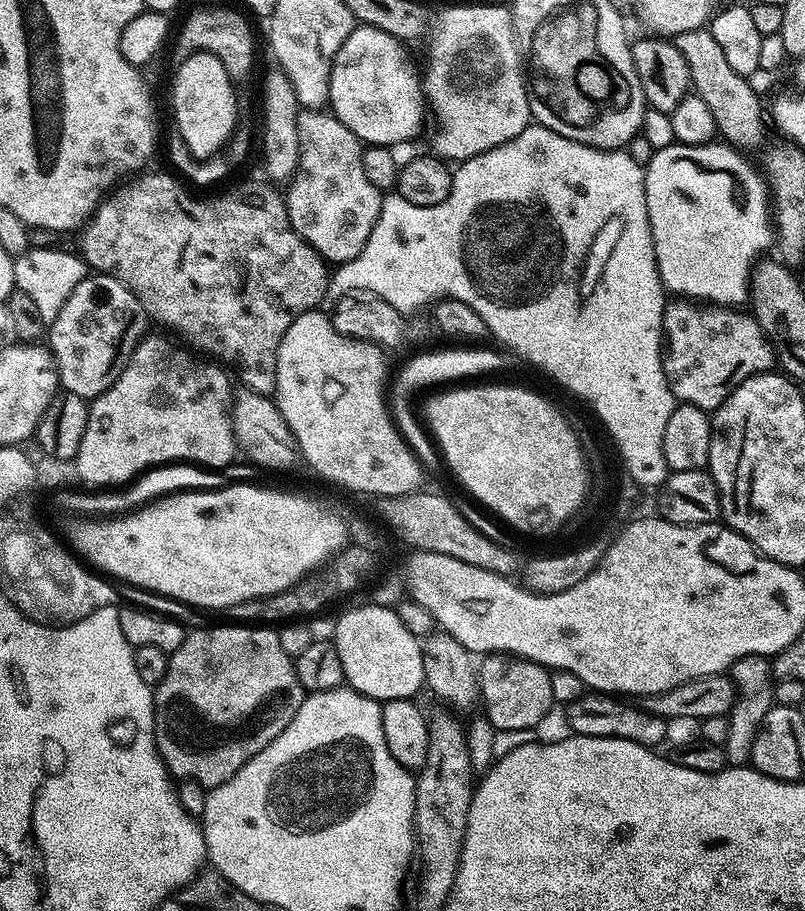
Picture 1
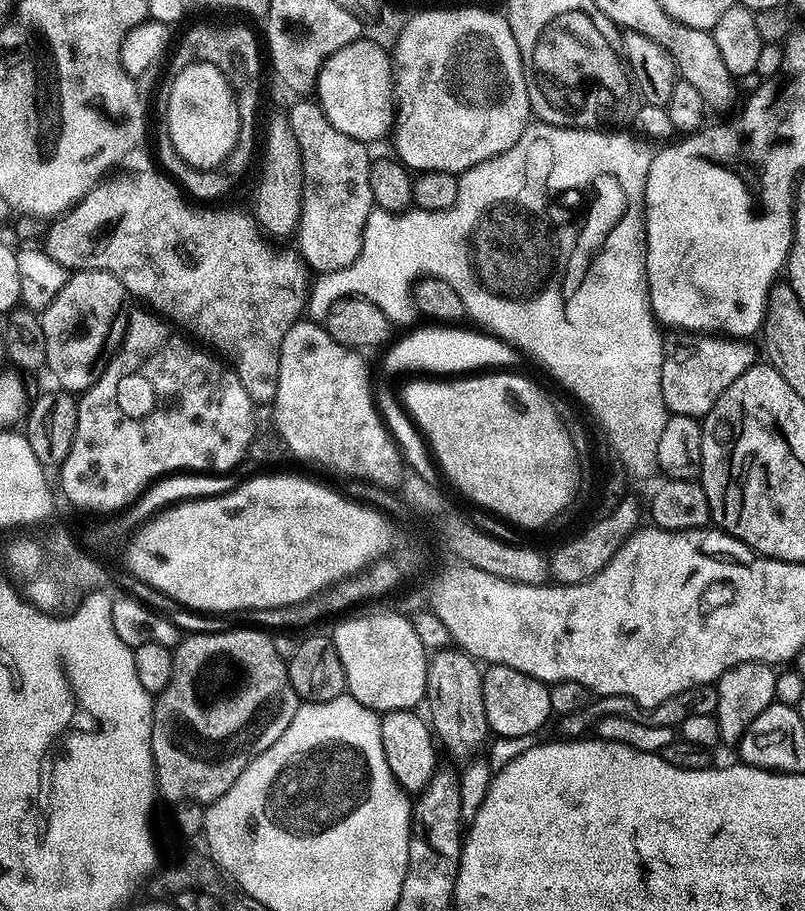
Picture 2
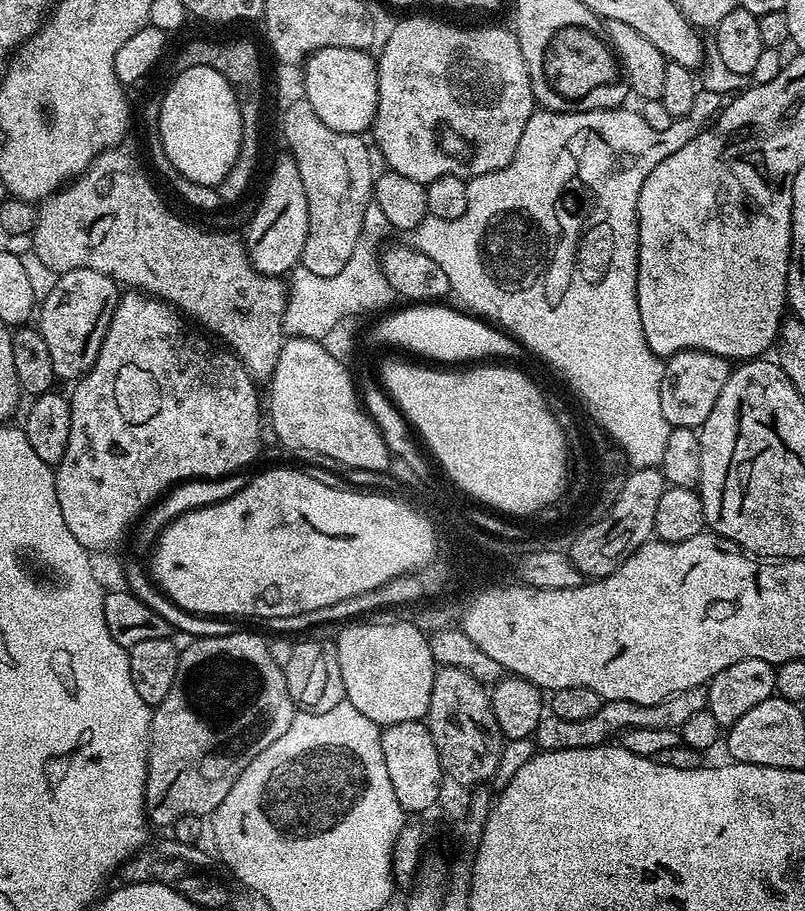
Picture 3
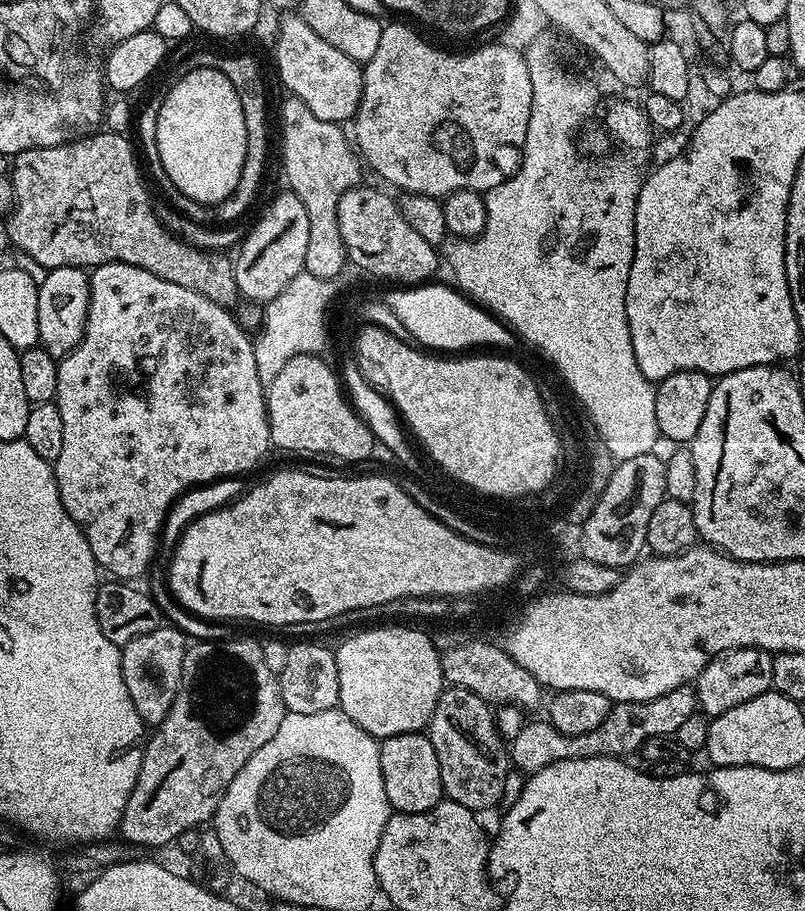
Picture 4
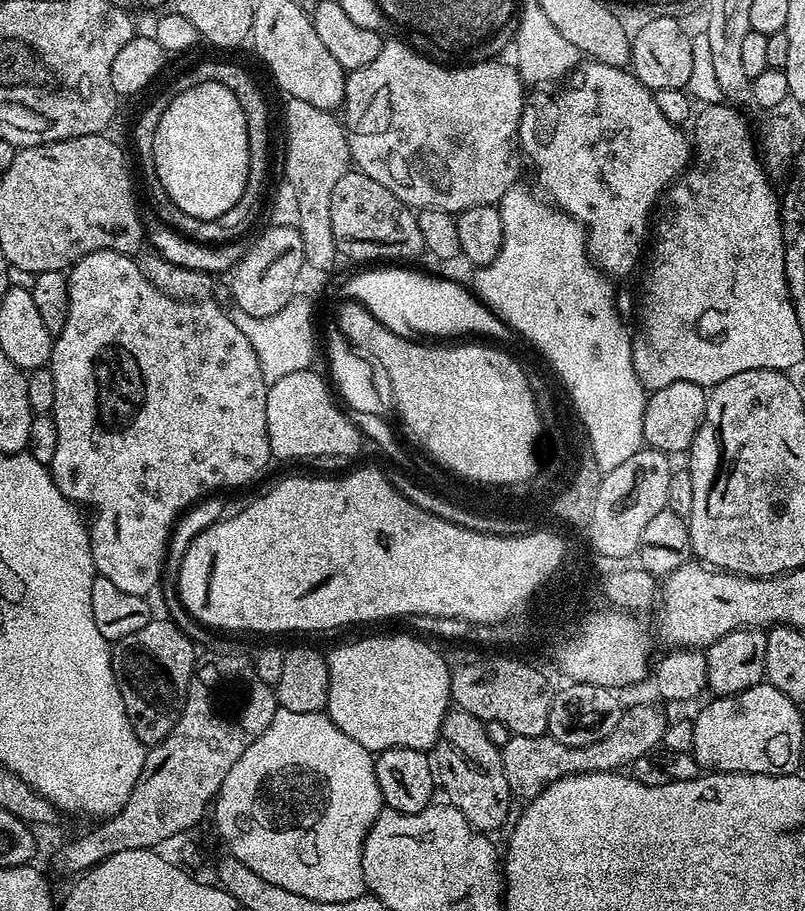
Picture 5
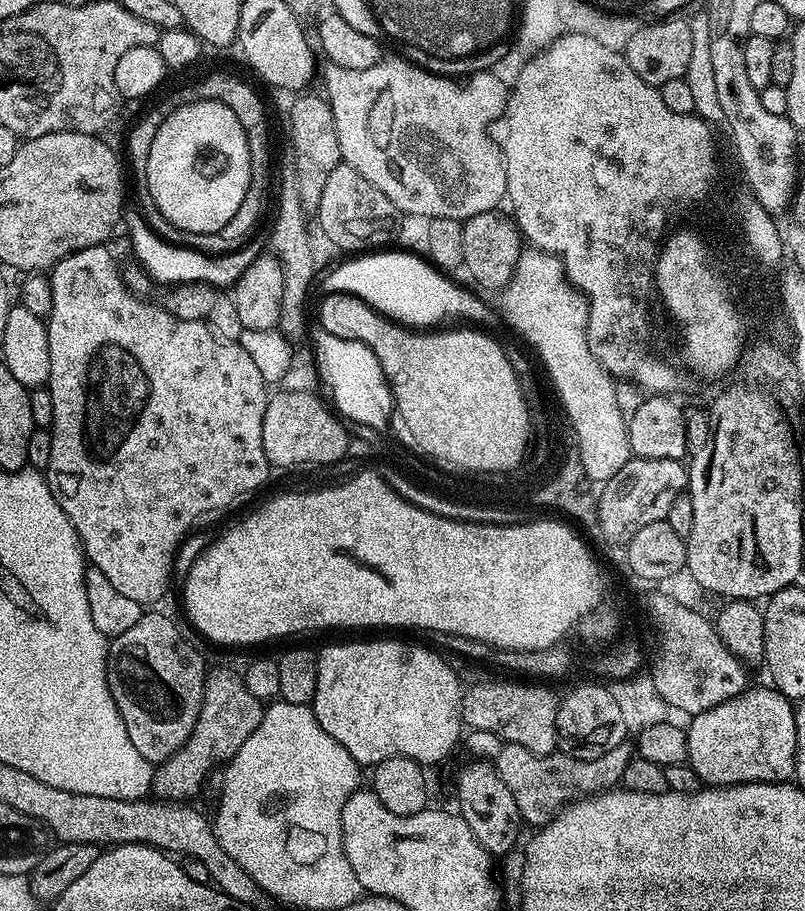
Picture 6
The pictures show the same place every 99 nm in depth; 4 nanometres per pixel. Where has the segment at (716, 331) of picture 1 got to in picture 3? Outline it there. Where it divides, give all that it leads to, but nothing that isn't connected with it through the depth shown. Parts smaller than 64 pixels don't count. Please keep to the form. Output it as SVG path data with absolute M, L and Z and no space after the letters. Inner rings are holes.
M682 350L678 354L664 360L662 374L662 418L666 418L669 429L694 428L699 430L710 418L710 410L714 410L714 402L718 402L718 394L722 394L722 386L726 386L726 378L730 371L729 361L718 354L710 354L702 350Z

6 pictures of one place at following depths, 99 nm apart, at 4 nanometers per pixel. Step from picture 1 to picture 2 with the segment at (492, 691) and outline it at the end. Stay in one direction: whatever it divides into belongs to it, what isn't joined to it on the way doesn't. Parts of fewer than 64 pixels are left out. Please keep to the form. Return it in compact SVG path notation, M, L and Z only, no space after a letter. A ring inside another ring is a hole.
M489 664L483 669L482 672L482 702L486 706L486 722L488 723L489 729L496 736L536 736L539 733L539 728L547 722L548 716L553 715L552 707L550 706L550 694L548 693L549 685L545 684L543 680L534 678L530 674L526 674L522 670L514 670L514 666L502 666L501 664Z

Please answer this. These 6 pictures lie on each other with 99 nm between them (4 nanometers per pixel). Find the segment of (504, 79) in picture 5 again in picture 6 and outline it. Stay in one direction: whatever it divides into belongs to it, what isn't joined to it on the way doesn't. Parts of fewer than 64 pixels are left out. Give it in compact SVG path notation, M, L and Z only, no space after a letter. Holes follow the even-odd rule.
M399 55L389 58L381 58L374 66L367 70L342 70L342 66L334 66L329 63L324 72L324 88L328 105L332 107L334 114L334 126L338 130L338 146L343 163L349 164L362 174L362 178L372 182L378 190L382 190L390 198L391 202L401 214L413 216L414 214L426 214L430 218L450 218L461 222L474 218L474 214L491 212L501 207L502 201L507 197L506 166L504 165L504 153L501 145L492 141L488 133L488 127L496 119L505 115L508 107L508 94L510 91L507 83L503 84L495 75L495 71L476 72L473 76L453 78L451 76L438 76L434 72L428 72L419 64L413 64L407 58Z

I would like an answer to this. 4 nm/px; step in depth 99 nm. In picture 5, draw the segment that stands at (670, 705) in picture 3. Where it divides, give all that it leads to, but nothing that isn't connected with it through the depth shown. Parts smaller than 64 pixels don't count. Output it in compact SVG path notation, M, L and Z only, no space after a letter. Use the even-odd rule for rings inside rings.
M636 704L633 708L625 707L616 729L592 744L572 747L563 745L562 742L556 741L554 737L547 734L543 736L512 736L510 742L506 742L506 746L500 749L502 766L505 767L506 780L509 783L511 795L516 798L521 796L521 801L527 802L533 800L543 788L558 782L564 776L573 776L583 772L619 772L627 769L638 758L649 755L653 751L651 748L659 749L661 747L664 732L669 723L669 717L664 717L654 705Z

